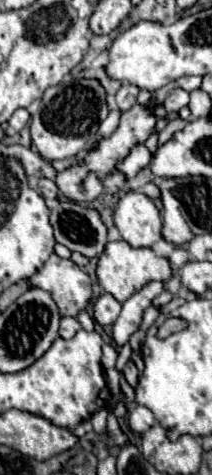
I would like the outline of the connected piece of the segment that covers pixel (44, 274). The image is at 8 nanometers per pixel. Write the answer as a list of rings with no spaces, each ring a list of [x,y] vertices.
[[[51,254],[49,260],[45,262],[45,266],[35,272],[29,279],[31,286],[47,290],[51,294],[51,298],[57,302],[61,316],[77,316],[77,312],[85,310],[89,306],[91,300],[91,278],[87,276],[87,272],[83,272],[75,262],[71,260],[63,260],[57,254]]]

